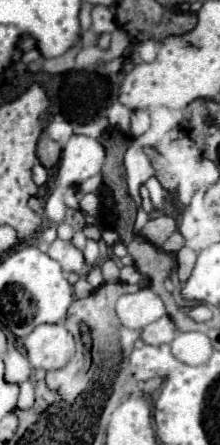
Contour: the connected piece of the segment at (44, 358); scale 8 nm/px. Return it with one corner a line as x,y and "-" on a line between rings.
42,324
24,340
28,360
34,368
58,370
74,354
74,338
64,324

